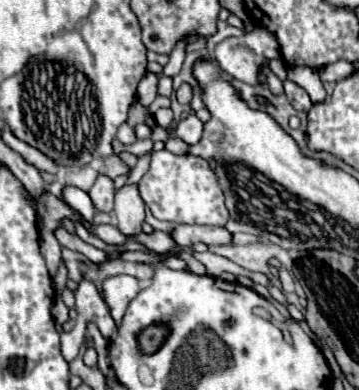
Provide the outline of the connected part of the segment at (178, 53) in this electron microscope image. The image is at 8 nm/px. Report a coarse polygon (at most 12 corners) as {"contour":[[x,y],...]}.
{"contour":[[197,37],[177,43],[163,67],[163,75],[175,77],[185,59],[185,45]]}

